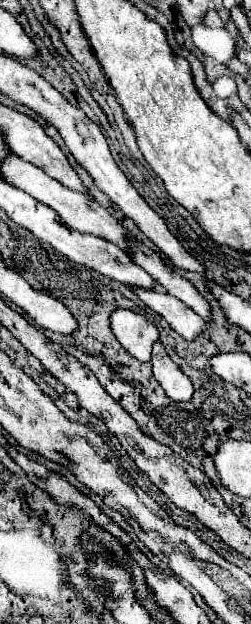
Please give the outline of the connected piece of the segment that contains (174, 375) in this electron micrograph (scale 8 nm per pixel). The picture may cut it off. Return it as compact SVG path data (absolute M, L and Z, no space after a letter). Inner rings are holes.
M157 341L153 345L153 375L159 381L159 385L165 389L167 397L173 401L191 401L193 399L193 383L183 373L183 369L167 355L165 347Z

